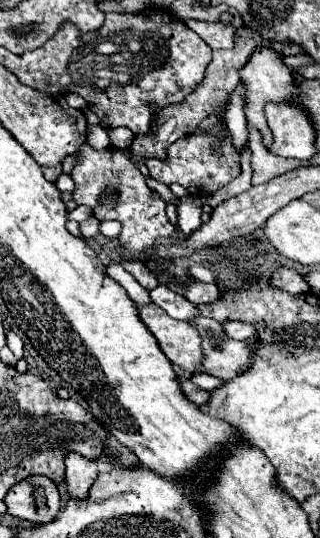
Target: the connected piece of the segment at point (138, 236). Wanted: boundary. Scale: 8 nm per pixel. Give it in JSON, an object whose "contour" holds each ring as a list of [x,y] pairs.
{"contour":[[[85,143],[77,153],[79,163],[69,173],[75,183],[73,189],[75,203],[91,207],[93,215],[99,221],[111,219],[121,223],[121,233],[117,239],[121,249],[125,251],[125,255],[121,255],[123,259],[149,261],[145,251],[155,247],[159,239],[169,239],[175,233],[175,227],[169,223],[165,215],[167,203],[153,189],[147,187],[145,177],[141,175],[137,163],[123,149],[107,147],[103,151],[97,151],[89,143]]]}

